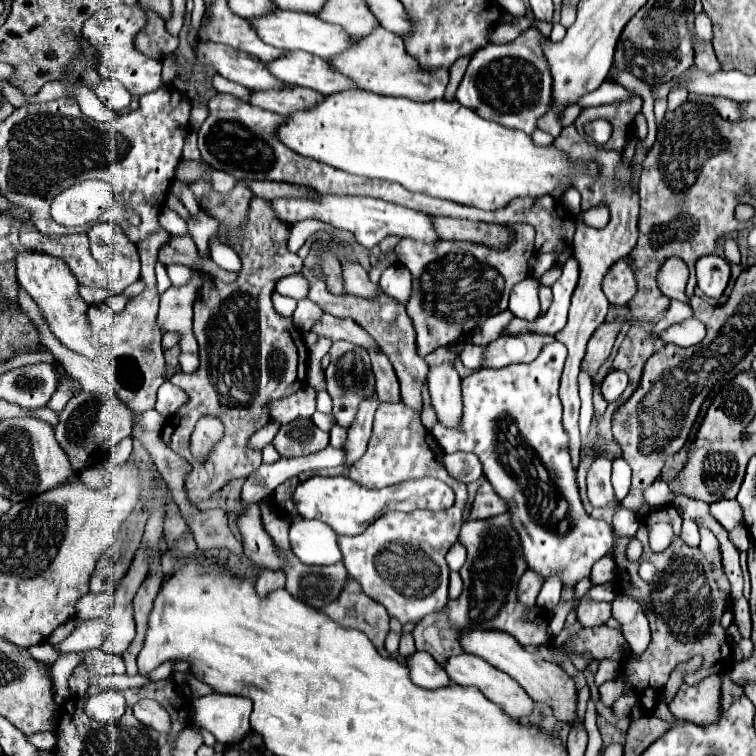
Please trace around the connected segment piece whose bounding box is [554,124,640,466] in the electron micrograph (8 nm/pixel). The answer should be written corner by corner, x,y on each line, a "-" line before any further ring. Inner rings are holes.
574,124
566,126
562,130
562,134
554,140
554,146
564,150
572,160
594,160
600,164
600,176
590,178
590,176
578,176
574,186
576,190
582,194
582,212
596,208
600,204
604,204
610,210
610,222
602,228
596,230
592,226
586,226
582,222
576,224
576,234
574,234
574,258
580,264
580,280
578,286
572,294
572,304
570,304
570,312
568,312
568,324
556,334
556,340
562,342
568,348
568,358
564,364
564,372
562,372
562,380
560,380
560,400
564,406
564,430
570,434
570,452
572,452
572,462
578,466
578,454
580,454
580,430
578,430
578,410
580,410
580,396
578,396
578,370
580,370
580,362
586,354
586,344
590,340
590,336
594,334
594,330
606,320
606,312
608,312
608,300
600,288
604,272
608,272
608,268
618,262
620,258
626,258
630,254
630,250
636,246
638,240
638,218
639,218
639,195
632,184
632,176
634,176
634,164
632,162
624,162
622,152
618,150
604,150
604,148
596,148
594,144
588,144
574,128
-
616,180
624,180
624,184
620,186

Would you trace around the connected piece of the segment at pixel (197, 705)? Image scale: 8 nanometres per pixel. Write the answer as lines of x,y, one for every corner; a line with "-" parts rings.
212,692
192,702
192,720
210,730
222,744
240,742
250,732
250,712
252,700
240,694

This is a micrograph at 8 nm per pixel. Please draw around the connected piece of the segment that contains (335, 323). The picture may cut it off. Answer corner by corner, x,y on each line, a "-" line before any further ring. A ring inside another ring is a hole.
324,314
320,318
320,322
316,324
316,328
312,328
312,330
318,336
326,336
330,340
346,340
346,342
352,342
366,350
378,348
378,344
372,340
372,336
368,336
368,332
364,332
364,328
360,328
354,320
340,320
340,318

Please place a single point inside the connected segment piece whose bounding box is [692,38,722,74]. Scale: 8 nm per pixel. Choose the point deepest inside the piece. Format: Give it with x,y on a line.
705,58

